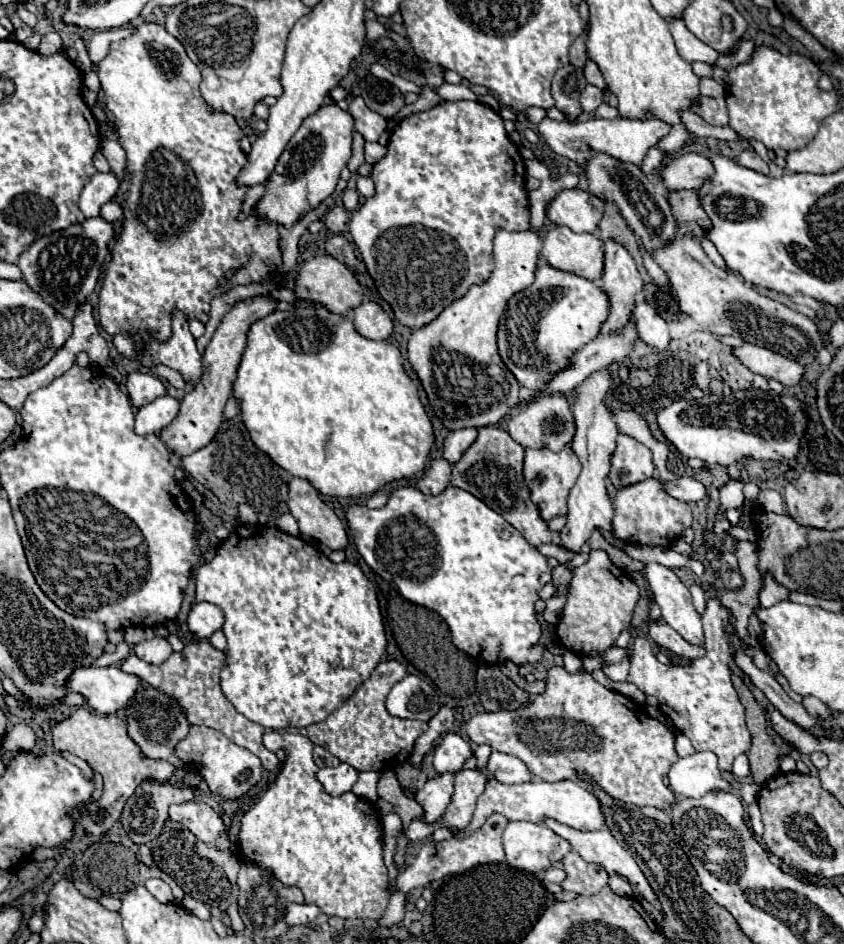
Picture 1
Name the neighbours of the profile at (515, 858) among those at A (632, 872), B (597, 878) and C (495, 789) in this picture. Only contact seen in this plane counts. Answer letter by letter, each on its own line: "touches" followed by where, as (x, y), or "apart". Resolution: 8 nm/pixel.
A: touches (558, 835)
B: touches (564, 856)
C: touches (525, 820)

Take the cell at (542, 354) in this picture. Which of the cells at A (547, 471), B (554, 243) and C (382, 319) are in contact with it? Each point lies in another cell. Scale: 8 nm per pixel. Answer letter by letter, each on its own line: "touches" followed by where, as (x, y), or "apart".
A: apart
B: touches (567, 271)
C: apart

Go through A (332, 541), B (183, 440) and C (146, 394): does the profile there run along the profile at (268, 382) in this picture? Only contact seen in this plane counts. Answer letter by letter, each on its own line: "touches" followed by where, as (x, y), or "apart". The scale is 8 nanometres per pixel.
A: touches (309, 482)
B: touches (245, 347)
C: apart

